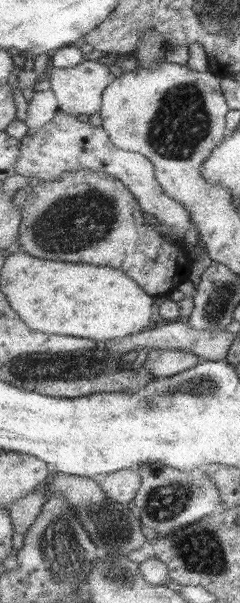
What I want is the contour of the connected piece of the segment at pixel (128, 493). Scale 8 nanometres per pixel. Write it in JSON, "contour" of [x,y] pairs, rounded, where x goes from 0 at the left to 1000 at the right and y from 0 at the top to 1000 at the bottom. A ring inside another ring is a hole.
{"contour":[[[525,776],[421,791],[413,799],[471,829],[529,836],[575,821],[592,808],[592,789],[575,779]]]}

